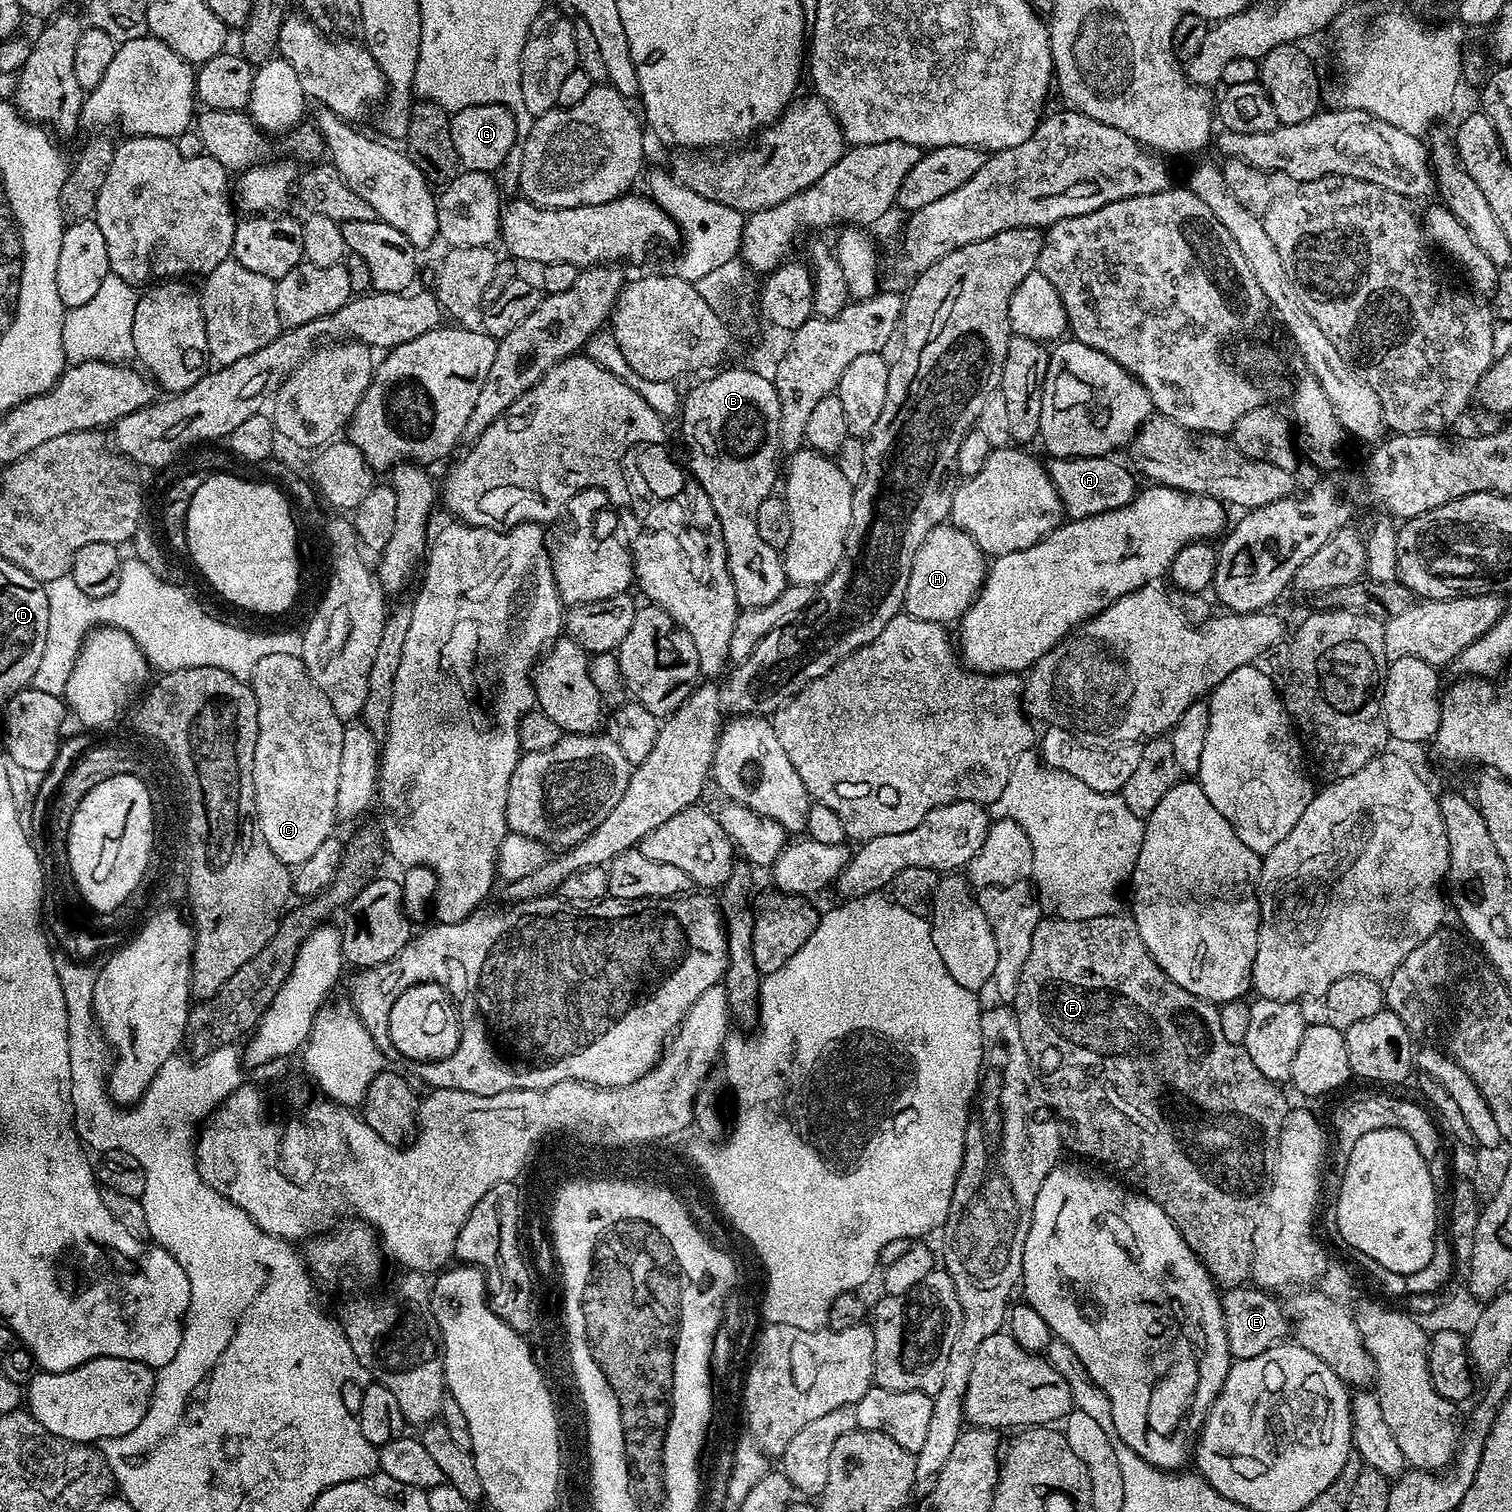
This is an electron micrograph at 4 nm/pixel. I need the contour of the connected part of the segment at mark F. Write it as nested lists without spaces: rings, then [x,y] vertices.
[[[1113,914],[1103,916],[1102,918],[1090,918],[1089,920],[1058,920],[1055,918],[1041,918],[1038,926],[1034,930],[1034,938],[1030,938],[1030,955],[1026,958],[1026,966],[1022,966],[1022,974],[1018,978],[1018,986],[1016,987],[1016,996],[1010,1001],[1010,1007],[1016,1013],[1016,1021],[1020,1027],[1022,1034],[1022,1042],[1026,1046],[1028,1056],[1032,1063],[1035,1064],[1037,1072],[1040,1073],[1045,1088],[1049,1093],[1060,1095],[1062,1103],[1068,1107],[1068,1116],[1077,1124],[1076,1132],[1080,1135],[1080,1140],[1084,1143],[1084,1152],[1092,1160],[1101,1160],[1108,1169],[1117,1177],[1123,1178],[1135,1191],[1149,1196],[1158,1206],[1162,1206],[1162,1210],[1176,1224],[1176,1229],[1182,1234],[1182,1238],[1190,1246],[1190,1250],[1195,1254],[1202,1263],[1204,1268],[1212,1275],[1217,1285],[1223,1286],[1225,1289],[1236,1288],[1243,1285],[1252,1274],[1252,1251],[1254,1250],[1254,1226],[1256,1225],[1256,1215],[1260,1213],[1260,1205],[1262,1203],[1262,1193],[1265,1191],[1266,1185],[1272,1174],[1272,1167],[1276,1161],[1276,1151],[1278,1150],[1278,1142],[1280,1141],[1280,1130],[1284,1125],[1284,1118],[1290,1111],[1290,1103],[1284,1097],[1284,1088],[1279,1084],[1275,1084],[1270,1078],[1266,1078],[1266,1074],[1261,1074],[1258,1066],[1254,1066],[1254,1062],[1250,1062],[1250,1054],[1246,1054],[1244,1047],[1238,1044],[1226,1042],[1222,1030],[1218,1023],[1218,1007],[1209,1000],[1198,998],[1194,994],[1190,994],[1190,990],[1182,990],[1182,986],[1178,986],[1178,982],[1174,982],[1162,970],[1162,966],[1158,966],[1158,962],[1154,962],[1154,958],[1150,954],[1150,950],[1146,950],[1146,942],[1142,942],[1142,934],[1138,934],[1138,926],[1132,921],[1131,915]]]

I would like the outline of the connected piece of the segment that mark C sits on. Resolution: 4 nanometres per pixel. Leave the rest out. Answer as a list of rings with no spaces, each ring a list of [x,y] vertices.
[[[270,654],[270,658],[262,658],[262,662],[254,666],[250,683],[258,704],[258,734],[252,750],[256,825],[260,827],[266,846],[274,850],[283,864],[299,866],[333,835],[332,827],[338,824],[338,761],[345,721],[334,714],[334,706],[330,706],[326,694],[318,690],[299,656]]]

